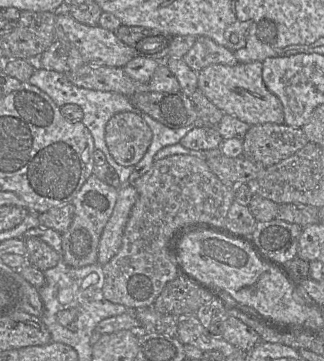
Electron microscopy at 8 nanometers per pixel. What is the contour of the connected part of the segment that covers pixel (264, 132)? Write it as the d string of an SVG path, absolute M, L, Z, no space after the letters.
M274 123L251 125L243 139L242 155L267 167L293 155L308 142L298 127Z

